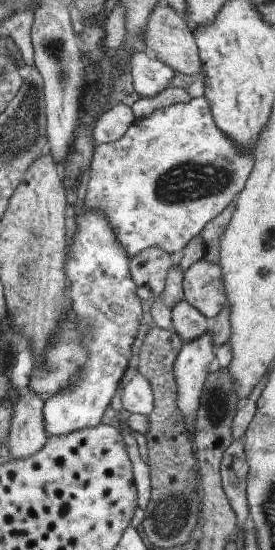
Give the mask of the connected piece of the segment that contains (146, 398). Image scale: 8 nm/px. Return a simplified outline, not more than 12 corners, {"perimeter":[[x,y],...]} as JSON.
{"perimeter":[[135,374],[122,387],[121,407],[129,414],[149,415],[150,382]]}

